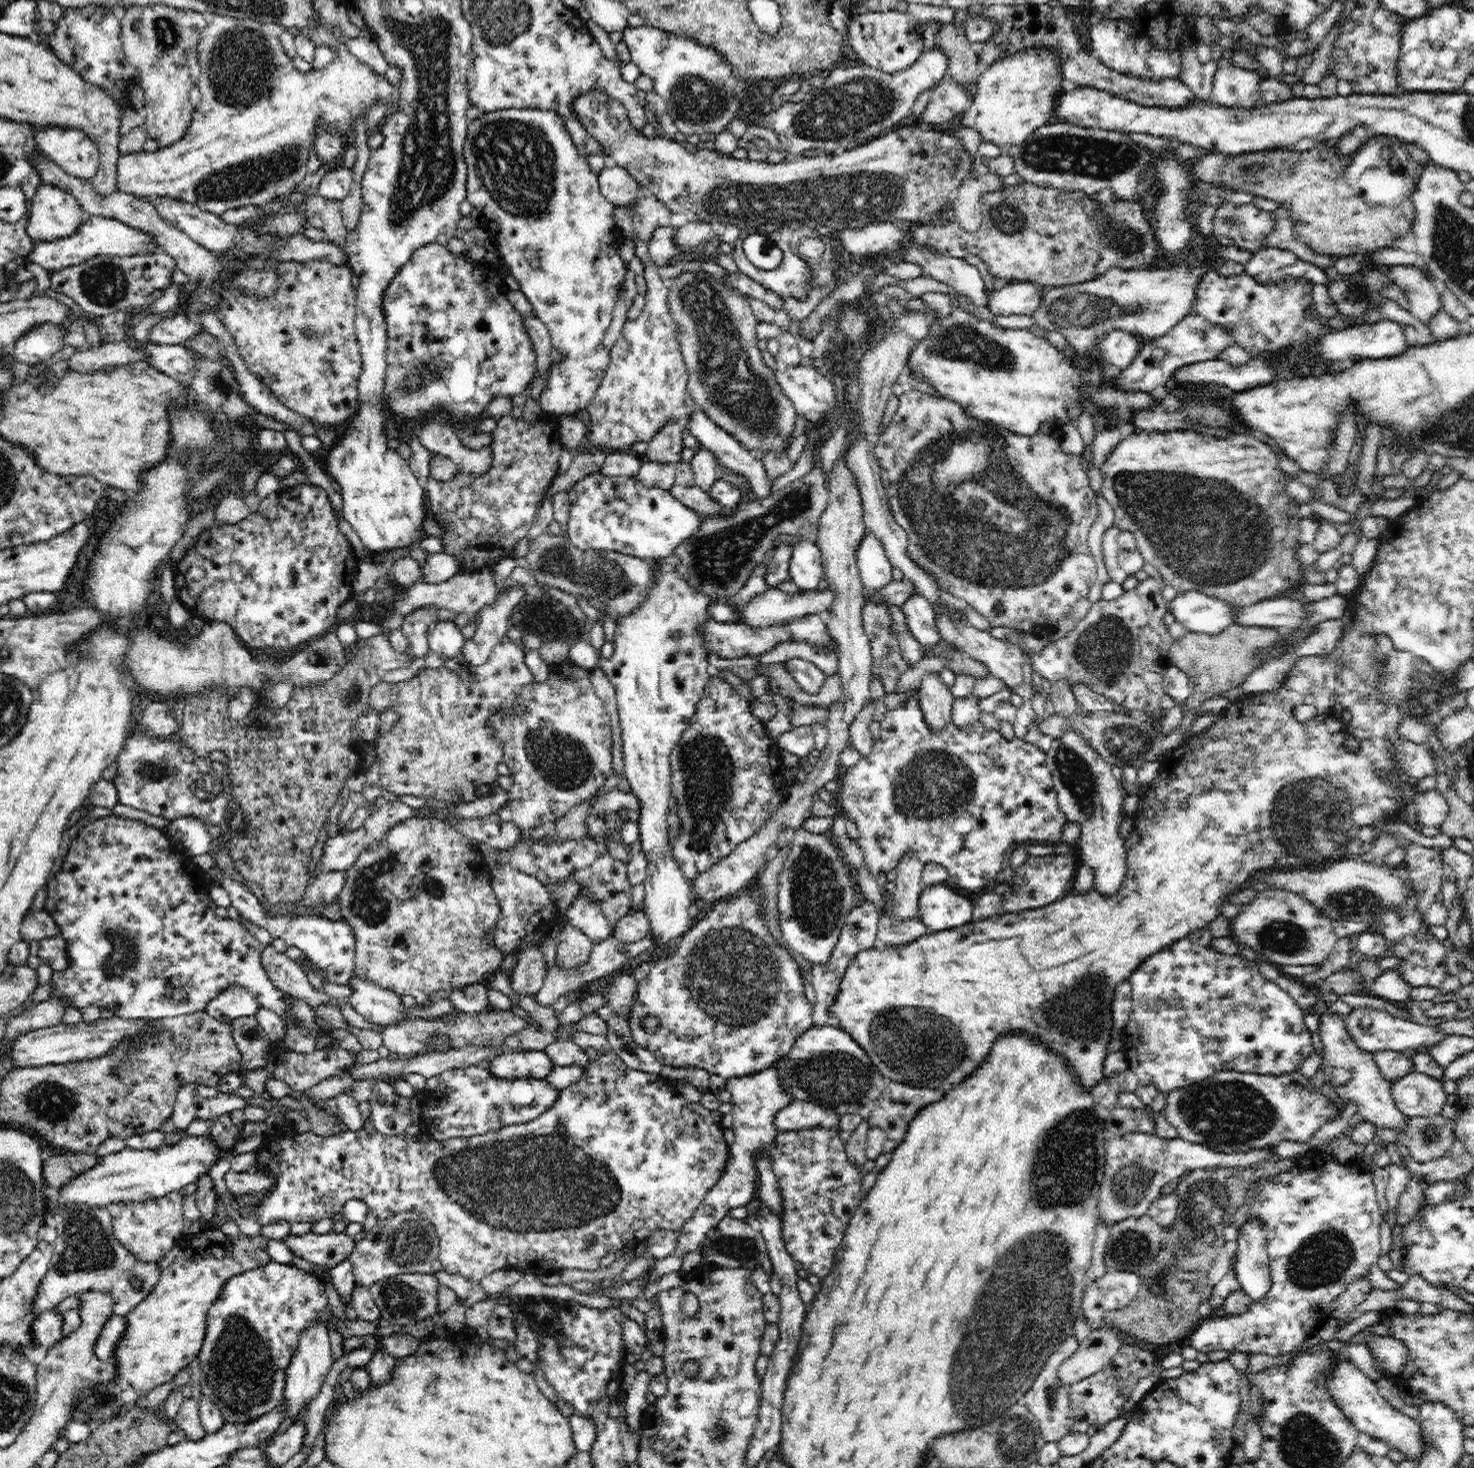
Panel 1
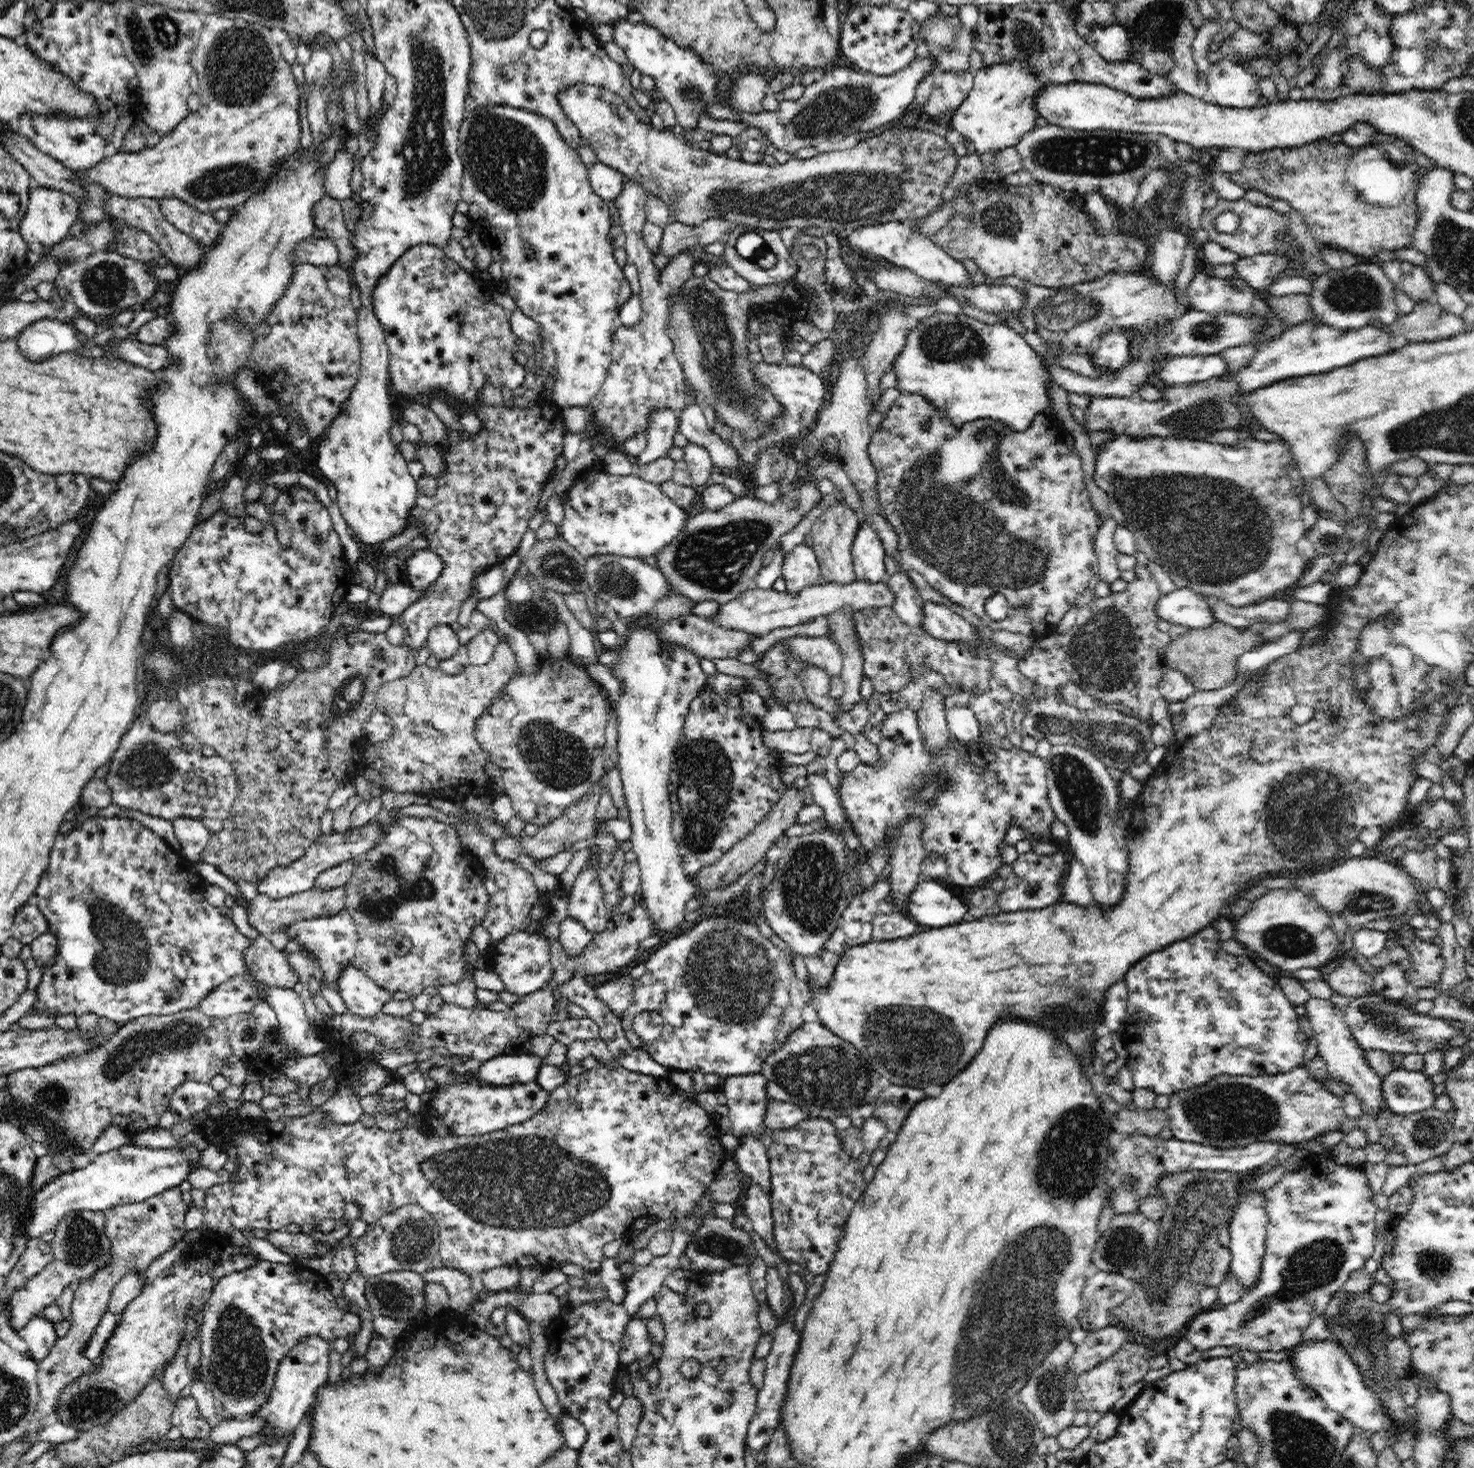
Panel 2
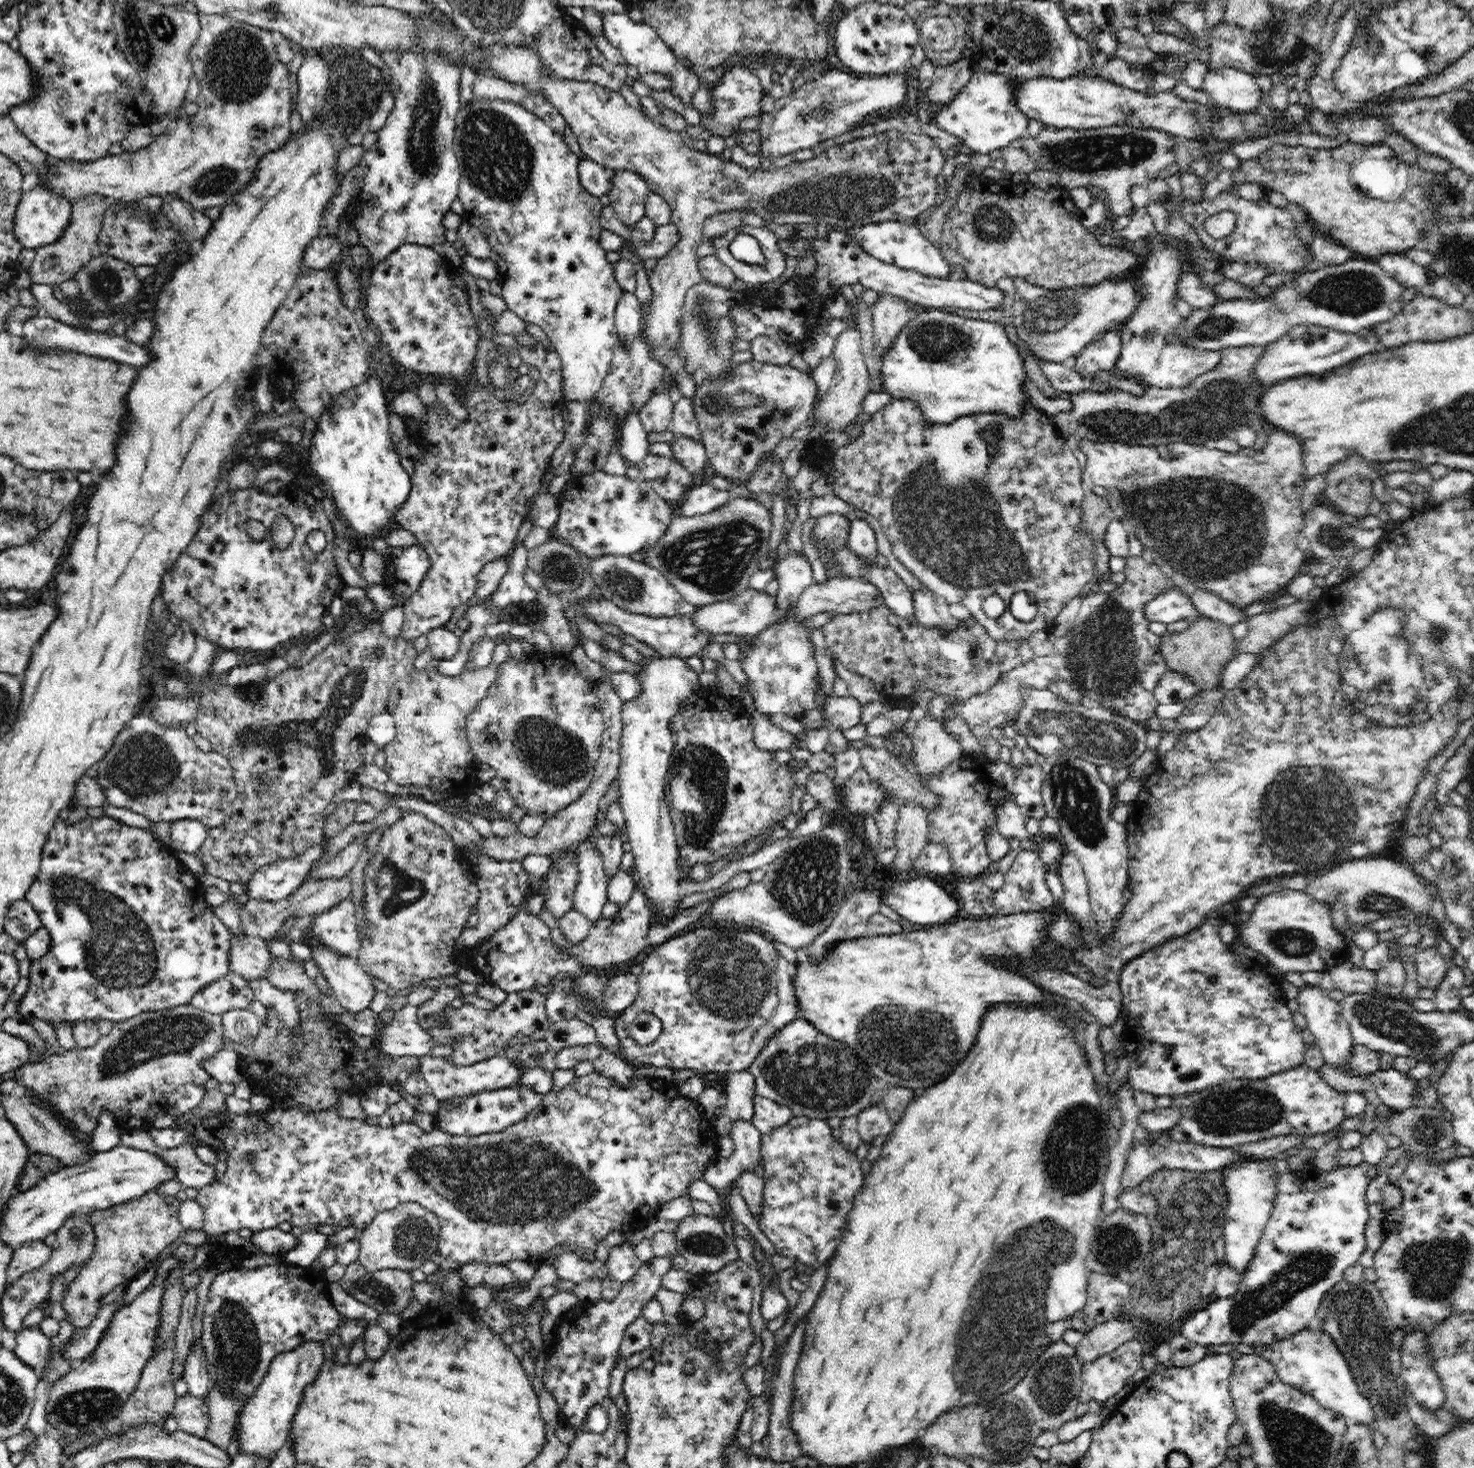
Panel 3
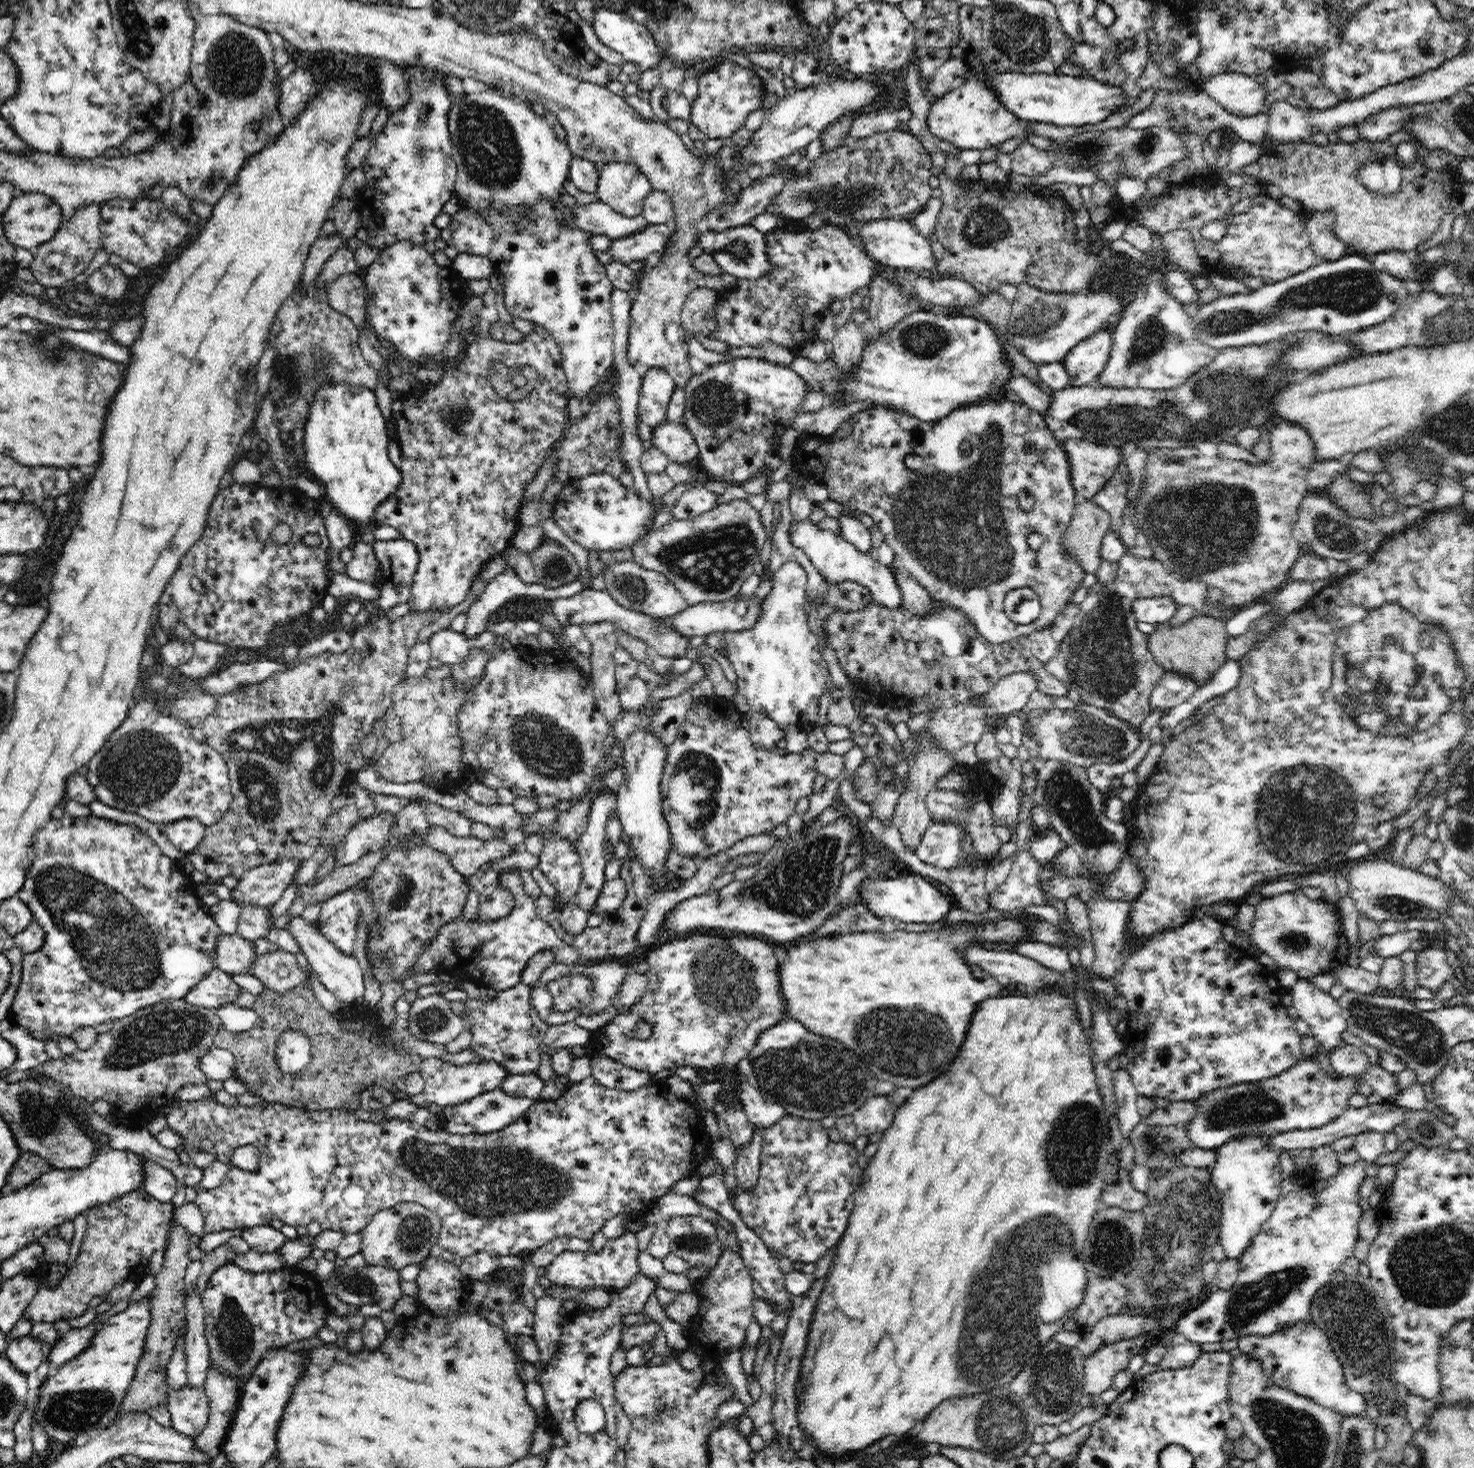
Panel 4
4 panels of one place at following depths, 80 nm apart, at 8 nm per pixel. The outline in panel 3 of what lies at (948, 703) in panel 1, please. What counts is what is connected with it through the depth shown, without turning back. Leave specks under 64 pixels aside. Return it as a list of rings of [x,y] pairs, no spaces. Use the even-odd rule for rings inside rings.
[[[928,712],[923,719],[916,722],[912,734],[917,760],[917,766],[911,769],[914,773],[936,774],[962,756],[959,741],[952,738],[943,726],[941,720],[931,719]]]

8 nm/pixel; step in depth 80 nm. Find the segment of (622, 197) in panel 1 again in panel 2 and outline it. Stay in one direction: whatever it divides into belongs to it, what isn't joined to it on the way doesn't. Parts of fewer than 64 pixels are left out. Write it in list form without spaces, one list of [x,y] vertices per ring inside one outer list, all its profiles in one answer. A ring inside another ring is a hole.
[[[600,162],[594,163],[594,166],[588,167],[588,181],[590,181],[590,186],[594,189],[594,193],[601,196],[604,200],[616,200],[618,195],[621,195],[622,190],[624,190],[624,182],[628,178],[602,164]]]

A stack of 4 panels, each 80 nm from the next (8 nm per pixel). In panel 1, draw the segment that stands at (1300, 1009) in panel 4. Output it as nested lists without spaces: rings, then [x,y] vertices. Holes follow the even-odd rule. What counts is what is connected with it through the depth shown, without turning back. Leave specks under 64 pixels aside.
[[[1318,1004],[1311,1007],[1310,1011],[1311,1014],[1316,1014],[1320,1021],[1317,1033],[1320,1035],[1323,1046],[1321,1061],[1326,1066],[1330,1066],[1329,1068],[1346,1068],[1352,1074],[1347,1084],[1335,1085],[1335,1091],[1339,1094],[1340,1099],[1354,1102],[1365,1122],[1376,1124],[1376,1127],[1380,1129],[1388,1128],[1395,1132],[1404,1132],[1408,1128],[1408,1117],[1396,1108],[1396,1103],[1391,1097],[1391,1082],[1383,1077],[1372,1053],[1356,1045],[1342,1017],[1335,1017],[1330,1013],[1320,1011]]]

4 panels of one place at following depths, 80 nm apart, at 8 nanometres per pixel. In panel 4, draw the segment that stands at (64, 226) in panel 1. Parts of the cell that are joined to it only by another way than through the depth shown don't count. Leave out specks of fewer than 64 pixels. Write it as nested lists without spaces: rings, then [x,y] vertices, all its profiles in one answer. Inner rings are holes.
[[[18,193],[4,215],[4,232],[17,248],[34,250],[54,238],[64,222],[63,210],[42,193]]]

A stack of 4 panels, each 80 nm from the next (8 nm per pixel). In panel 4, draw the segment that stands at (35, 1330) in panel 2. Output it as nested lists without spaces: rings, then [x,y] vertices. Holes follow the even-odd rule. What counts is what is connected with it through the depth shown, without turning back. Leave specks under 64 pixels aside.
[[[29,1334],[22,1338],[11,1339],[5,1350],[5,1357],[16,1370],[28,1376],[36,1374],[44,1360],[44,1342],[36,1340]]]

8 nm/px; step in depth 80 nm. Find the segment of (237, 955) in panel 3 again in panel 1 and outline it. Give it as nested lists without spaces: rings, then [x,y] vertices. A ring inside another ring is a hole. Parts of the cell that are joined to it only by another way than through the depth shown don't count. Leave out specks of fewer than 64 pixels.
[[[270,943],[263,946],[262,963],[276,988],[296,999],[304,1000],[312,1008],[316,1009],[320,1004],[337,1007],[341,1001],[322,989],[314,989],[300,963],[291,960],[285,953],[276,951]]]

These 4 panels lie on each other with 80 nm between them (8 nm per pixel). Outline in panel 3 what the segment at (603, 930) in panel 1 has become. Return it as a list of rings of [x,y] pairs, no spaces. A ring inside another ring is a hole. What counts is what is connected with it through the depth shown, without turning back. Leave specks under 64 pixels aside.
[[[587,838],[576,849],[578,884],[572,896],[573,908],[592,924],[599,924],[607,899],[608,882],[603,867],[603,856],[596,842]]]

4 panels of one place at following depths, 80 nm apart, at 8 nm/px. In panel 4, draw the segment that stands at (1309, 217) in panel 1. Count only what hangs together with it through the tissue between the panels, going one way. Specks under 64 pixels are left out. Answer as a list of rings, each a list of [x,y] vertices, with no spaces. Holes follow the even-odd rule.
[[[1398,131],[1388,136],[1388,139],[1380,142],[1367,142],[1366,140],[1358,140],[1357,142],[1338,144],[1329,144],[1327,146],[1316,145],[1311,141],[1299,143],[1287,143],[1279,145],[1280,156],[1274,158],[1274,154],[1266,152],[1252,164],[1248,164],[1240,174],[1254,176],[1260,182],[1268,185],[1276,185],[1280,187],[1283,194],[1293,198],[1301,203],[1302,208],[1312,210],[1314,215],[1319,215],[1320,212],[1331,212],[1335,216],[1334,234],[1347,246],[1352,246],[1361,255],[1371,257],[1376,253],[1388,251],[1400,251],[1403,253],[1414,253],[1417,246],[1420,246],[1425,241],[1430,239],[1433,233],[1436,233],[1436,228],[1439,228],[1444,214],[1452,210],[1454,206],[1454,196],[1452,198],[1442,198],[1442,186],[1436,184],[1436,178],[1442,178],[1442,172],[1438,170],[1430,170],[1424,162],[1424,158],[1430,154],[1429,150],[1420,144],[1417,151],[1417,160],[1412,167],[1400,168],[1402,182],[1400,182],[1400,190],[1398,192],[1388,192],[1388,194],[1380,194],[1369,190],[1361,184],[1356,178],[1356,172],[1361,168],[1360,164],[1367,161],[1371,154],[1378,153],[1380,162],[1384,159],[1396,159],[1396,146],[1400,142],[1414,142],[1413,136],[1409,132]]]

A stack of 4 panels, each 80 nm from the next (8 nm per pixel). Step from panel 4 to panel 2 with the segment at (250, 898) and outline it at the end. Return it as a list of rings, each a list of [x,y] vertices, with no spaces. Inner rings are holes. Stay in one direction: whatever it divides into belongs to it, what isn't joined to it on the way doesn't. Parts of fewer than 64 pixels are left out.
[[[368,822],[365,826],[355,828],[353,833],[349,831],[344,833],[332,833],[322,835],[315,843],[312,843],[304,856],[295,860],[288,867],[274,867],[267,872],[264,879],[257,882],[257,891],[260,894],[265,894],[273,900],[279,900],[292,896],[293,894],[308,890],[315,884],[315,878],[321,874],[323,870],[336,866],[341,862],[348,861],[355,863],[360,856],[374,848],[378,839],[382,836],[380,825],[378,822]],[[358,834],[358,838],[354,838]]]

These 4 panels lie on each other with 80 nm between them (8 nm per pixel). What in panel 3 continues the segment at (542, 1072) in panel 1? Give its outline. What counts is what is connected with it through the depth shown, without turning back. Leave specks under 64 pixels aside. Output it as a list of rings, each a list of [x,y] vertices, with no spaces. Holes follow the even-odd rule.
[[[431,1055],[419,1057],[418,1062],[419,1072],[426,1079],[429,1091],[441,1102],[442,1100],[448,1100],[448,1097],[476,1093],[480,1090],[512,1087],[518,1084],[527,1072],[526,1065],[504,1056],[493,1056],[462,1066],[455,1065],[446,1058]]]

